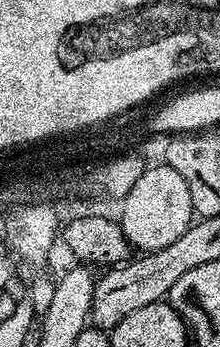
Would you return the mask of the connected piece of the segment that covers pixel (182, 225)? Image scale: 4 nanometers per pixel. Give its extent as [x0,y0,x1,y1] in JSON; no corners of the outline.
[117,162,195,253]

